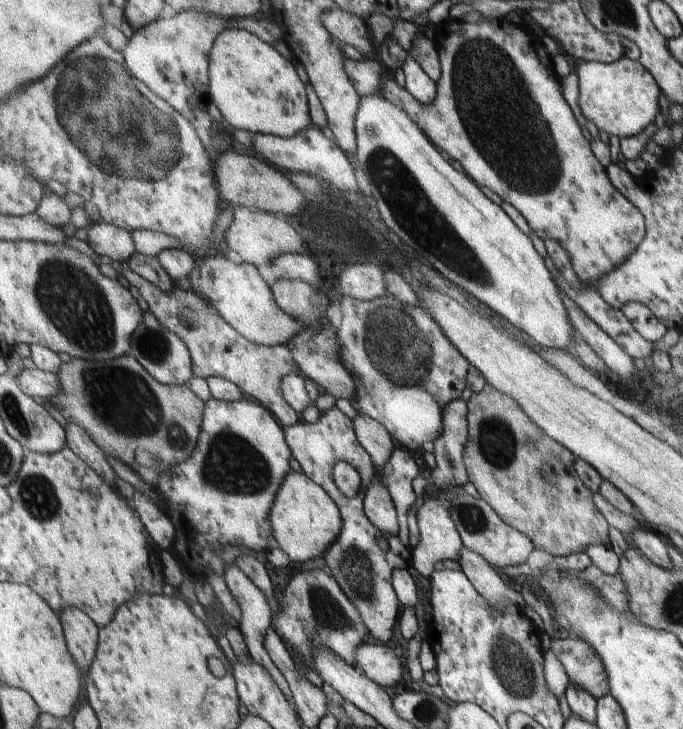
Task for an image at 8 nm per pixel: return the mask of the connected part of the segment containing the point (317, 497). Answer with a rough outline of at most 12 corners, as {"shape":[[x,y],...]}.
{"shape":[[292,471],[272,506],[279,546],[325,558],[344,530],[333,497]]}

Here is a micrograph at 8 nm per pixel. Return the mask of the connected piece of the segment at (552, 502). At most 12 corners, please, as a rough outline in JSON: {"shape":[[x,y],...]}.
{"shape":[[508,394],[467,401],[476,490],[553,556],[611,544],[569,447]]}

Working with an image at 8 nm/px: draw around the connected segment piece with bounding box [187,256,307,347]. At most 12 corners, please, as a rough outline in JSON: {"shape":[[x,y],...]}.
{"shape":[[197,259],[187,286],[237,332],[285,347],[307,328],[254,264]]}

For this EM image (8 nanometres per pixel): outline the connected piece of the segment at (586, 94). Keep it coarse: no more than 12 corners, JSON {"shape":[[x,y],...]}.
{"shape":[[585,61],[585,118],[619,139],[655,122],[662,88],[641,61]]}

